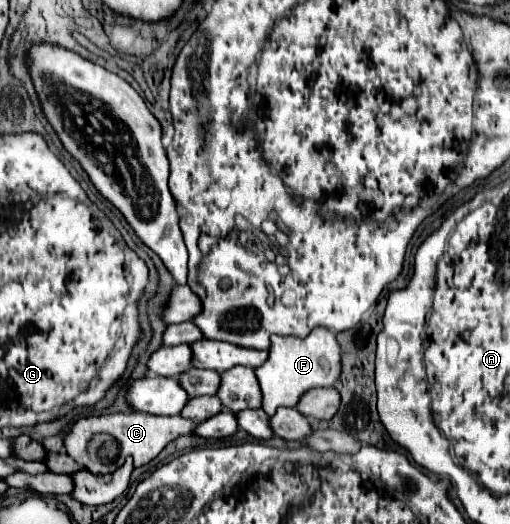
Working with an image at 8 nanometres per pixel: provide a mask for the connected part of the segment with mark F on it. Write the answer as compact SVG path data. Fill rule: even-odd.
M314 327L314 331L300 339L294 335L272 337L270 359L258 367L258 381L262 387L262 409L272 417L278 407L296 407L300 397L314 387L332 387L342 373L342 351L336 335L326 327Z

